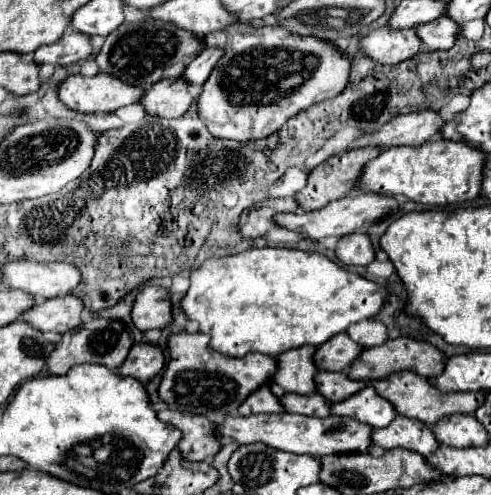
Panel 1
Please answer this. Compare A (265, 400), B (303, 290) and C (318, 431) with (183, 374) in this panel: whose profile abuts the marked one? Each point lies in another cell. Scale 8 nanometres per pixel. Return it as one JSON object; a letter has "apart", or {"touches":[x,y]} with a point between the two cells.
{"A":{"touches":[249,395]},"B":{"touches":[233,356]},"C":{"touches":[228,416]}}

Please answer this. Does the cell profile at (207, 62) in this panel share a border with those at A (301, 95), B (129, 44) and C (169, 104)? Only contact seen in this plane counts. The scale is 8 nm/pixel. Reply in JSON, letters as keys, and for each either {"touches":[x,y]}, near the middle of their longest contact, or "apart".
{"A":{"touches":[215,61]},"B":{"touches":[190,62]},"C":{"touches":[185,81]}}

